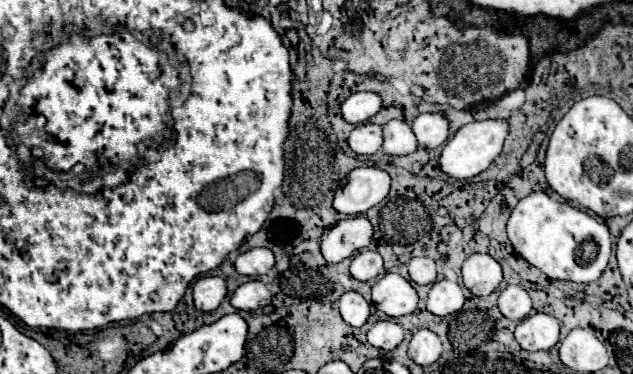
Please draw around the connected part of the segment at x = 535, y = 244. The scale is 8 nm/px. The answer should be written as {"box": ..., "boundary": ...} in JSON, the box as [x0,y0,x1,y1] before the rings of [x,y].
{"box":[508,192,610,282],"boundary":[[[532,192],[522,198],[508,218],[508,238],[518,254],[548,278],[570,282],[596,282],[610,260],[610,230],[602,220],[552,200],[544,192]]]}

